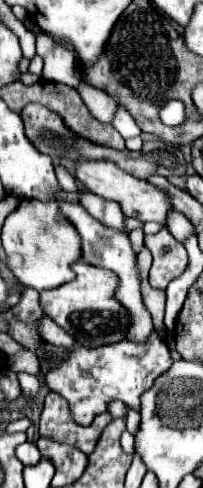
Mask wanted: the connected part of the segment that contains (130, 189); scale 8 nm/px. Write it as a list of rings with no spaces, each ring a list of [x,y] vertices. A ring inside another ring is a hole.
[[[78,160],[76,162],[76,178],[78,182],[90,190],[92,194],[98,194],[106,200],[114,200],[122,206],[126,216],[138,218],[140,222],[160,222],[166,224],[168,214],[174,210],[170,204],[170,198],[166,196],[166,192],[162,192],[158,186],[140,180],[124,170],[120,170],[118,166],[114,166],[112,162],[104,162],[104,160]]]

